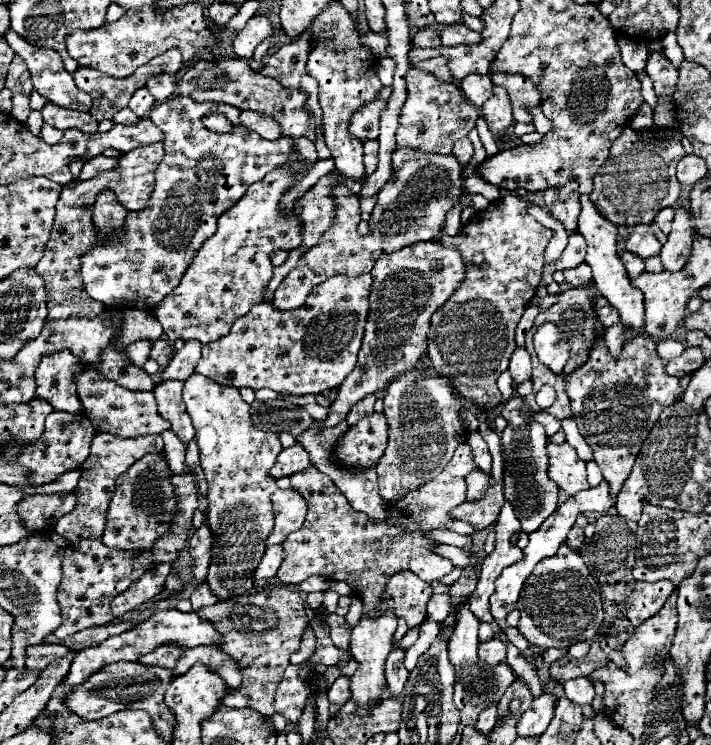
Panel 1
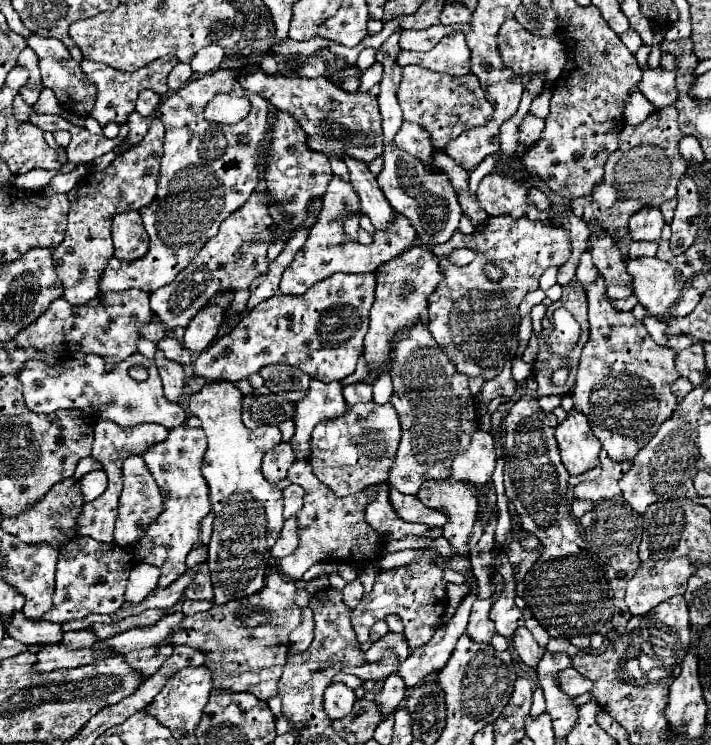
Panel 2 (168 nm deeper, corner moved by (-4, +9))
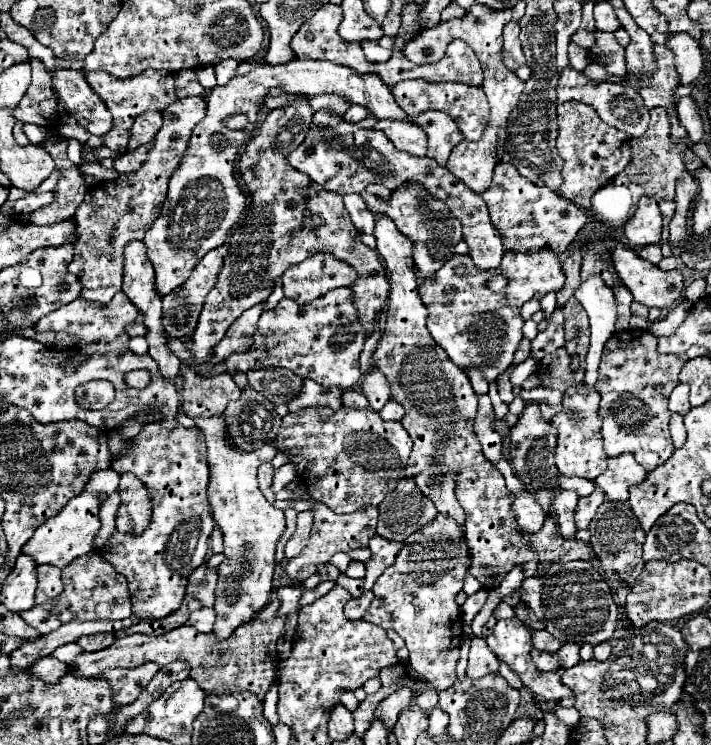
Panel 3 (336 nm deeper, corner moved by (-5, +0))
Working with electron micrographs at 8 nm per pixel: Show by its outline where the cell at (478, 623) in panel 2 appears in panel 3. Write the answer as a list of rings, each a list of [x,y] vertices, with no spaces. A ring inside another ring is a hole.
[[[475,636],[471,640],[467,676],[481,678],[485,674],[497,674],[497,672],[499,672],[499,658],[491,652],[491,648],[487,648],[487,642],[483,638]]]

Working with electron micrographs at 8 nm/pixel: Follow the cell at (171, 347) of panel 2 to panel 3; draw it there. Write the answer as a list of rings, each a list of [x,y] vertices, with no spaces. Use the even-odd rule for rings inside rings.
[[[183,362],[181,376],[181,408],[189,418],[219,414],[231,400],[237,400],[241,396],[241,390],[229,374],[201,376],[193,364]]]

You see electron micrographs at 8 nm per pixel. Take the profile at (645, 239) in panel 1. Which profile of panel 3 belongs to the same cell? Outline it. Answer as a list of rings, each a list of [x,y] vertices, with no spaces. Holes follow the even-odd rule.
[[[643,196],[643,200],[639,200],[633,218],[623,226],[623,232],[633,246],[649,246],[659,244],[661,228],[663,218],[657,208],[657,202],[653,198]]]

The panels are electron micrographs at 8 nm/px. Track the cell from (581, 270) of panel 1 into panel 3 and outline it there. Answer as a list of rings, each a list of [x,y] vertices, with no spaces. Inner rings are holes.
[[[647,330],[615,332],[615,336],[607,340],[601,356],[599,380],[595,384],[595,390],[601,394],[599,418],[603,422],[601,434],[607,458],[631,452],[645,470],[653,470],[651,464],[663,464],[671,456],[671,412],[667,408],[667,398],[679,384],[677,376],[683,364],[685,360],[679,356],[661,356],[657,352],[657,336]]]

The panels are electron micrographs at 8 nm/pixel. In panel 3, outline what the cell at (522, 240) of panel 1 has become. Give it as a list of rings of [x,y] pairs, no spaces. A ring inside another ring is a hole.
[[[543,248],[543,252],[505,252],[501,266],[495,270],[479,270],[473,266],[469,254],[455,254],[431,280],[423,280],[419,286],[421,300],[429,308],[427,328],[433,340],[447,352],[453,364],[459,368],[467,368],[475,364],[481,374],[491,382],[495,380],[511,362],[517,350],[517,344],[523,338],[523,318],[519,314],[521,306],[527,300],[541,300],[543,294],[551,290],[561,290],[565,284],[565,274],[559,262],[559,256]],[[465,264],[469,274],[457,276],[453,274],[453,266]],[[493,274],[503,274],[509,280],[509,286],[501,294],[493,294],[487,290],[485,282]]]

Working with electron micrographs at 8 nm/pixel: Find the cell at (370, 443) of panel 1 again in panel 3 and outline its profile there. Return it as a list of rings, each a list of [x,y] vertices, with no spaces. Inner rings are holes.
[[[343,406],[337,412],[331,412],[329,408],[307,408],[297,414],[289,412],[283,418],[275,446],[289,454],[289,460],[297,466],[299,478],[305,482],[309,494],[317,502],[327,504],[337,514],[349,514],[369,504],[377,506],[395,488],[399,478],[405,478],[405,466],[413,440],[401,422],[387,422],[371,408],[357,410]]]

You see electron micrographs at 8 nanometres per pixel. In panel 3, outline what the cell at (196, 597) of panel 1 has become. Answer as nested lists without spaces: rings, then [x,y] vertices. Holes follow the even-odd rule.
[[[205,564],[199,566],[195,572],[191,572],[189,576],[189,584],[187,584],[187,594],[195,596],[195,600],[199,600],[203,606],[213,606],[215,602],[215,582],[217,582],[217,570],[209,570]]]

